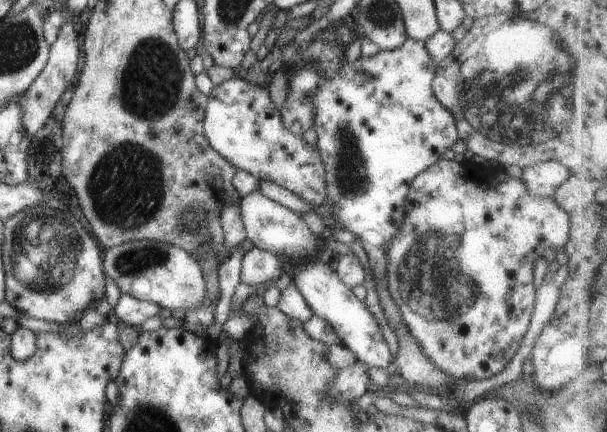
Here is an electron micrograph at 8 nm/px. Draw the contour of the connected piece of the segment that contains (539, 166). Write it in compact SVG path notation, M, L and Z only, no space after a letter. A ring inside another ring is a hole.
M548 161L536 163L522 171L521 181L526 183L528 191L536 197L553 198L556 189L572 176L564 163Z

